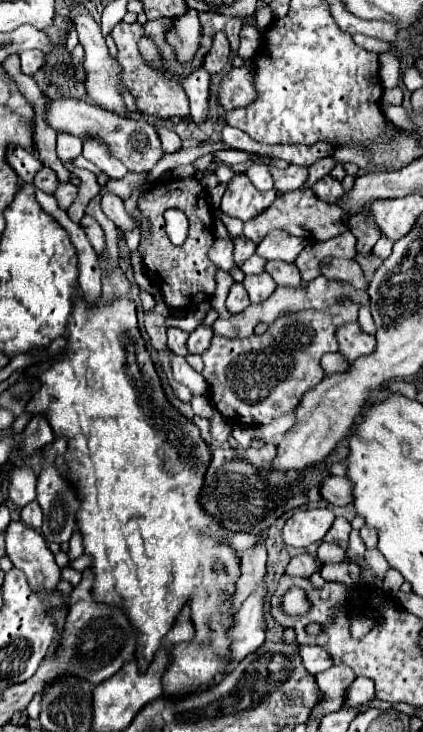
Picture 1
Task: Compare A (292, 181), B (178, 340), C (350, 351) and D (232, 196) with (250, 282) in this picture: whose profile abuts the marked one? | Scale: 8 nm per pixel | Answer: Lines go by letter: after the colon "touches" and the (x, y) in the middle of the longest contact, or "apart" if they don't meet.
A: apart
B: apart
C: apart
D: apart

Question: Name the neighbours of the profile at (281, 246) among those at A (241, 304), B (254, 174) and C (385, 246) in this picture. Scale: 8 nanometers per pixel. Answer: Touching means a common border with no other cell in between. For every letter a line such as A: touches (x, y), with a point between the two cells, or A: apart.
A: apart
B: apart
C: apart

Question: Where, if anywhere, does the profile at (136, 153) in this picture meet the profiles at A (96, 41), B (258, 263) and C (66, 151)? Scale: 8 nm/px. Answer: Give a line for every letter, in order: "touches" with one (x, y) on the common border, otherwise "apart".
A: touches (105, 108)
B: apart
C: touches (70, 133)

